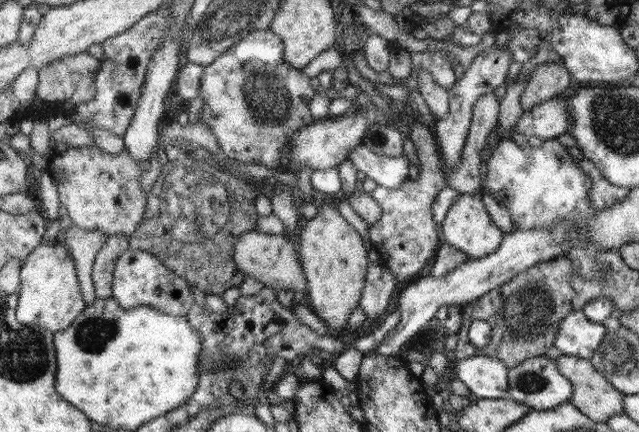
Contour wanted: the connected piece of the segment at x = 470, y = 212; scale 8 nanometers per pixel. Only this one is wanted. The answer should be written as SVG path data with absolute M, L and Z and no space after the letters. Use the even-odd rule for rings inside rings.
M464 193L450 208L442 224L443 242L458 248L470 259L480 258L496 252L504 239L505 233L496 224L492 223L488 211L481 202L480 193Z

